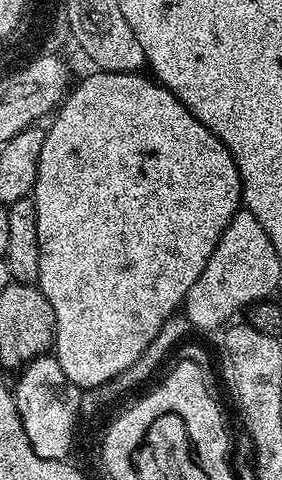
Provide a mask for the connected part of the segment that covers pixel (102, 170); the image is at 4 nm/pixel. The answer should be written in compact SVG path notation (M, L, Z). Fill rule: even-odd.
M98 69L92 70L91 73L92 75L85 76L76 87L74 84L70 88L69 94L59 104L57 110L54 112L53 118L50 120L50 122L52 121L51 127L48 126L46 128L47 136L45 137L45 145L41 145L41 161L37 165L37 181L35 182L35 190L33 192L35 208L37 209L37 241L39 242L39 281L37 286L43 292L43 296L49 301L49 305L53 305L53 313L55 314L53 354L55 360L61 365L61 369L65 369L65 377L69 377L69 381L74 387L80 389L99 386L103 382L117 377L118 374L129 369L145 353L146 347L157 337L158 331L165 325L167 319L174 316L184 306L189 289L193 289L193 281L197 281L197 277L201 277L201 269L205 269L207 259L213 253L213 249L217 245L221 233L225 233L225 229L231 224L233 216L241 210L241 204L243 202L243 186L241 185L241 177L239 176L239 166L233 161L229 149L207 126L201 121L197 121L197 117L193 117L191 110L168 87L164 87L162 83L143 73L113 73Z

